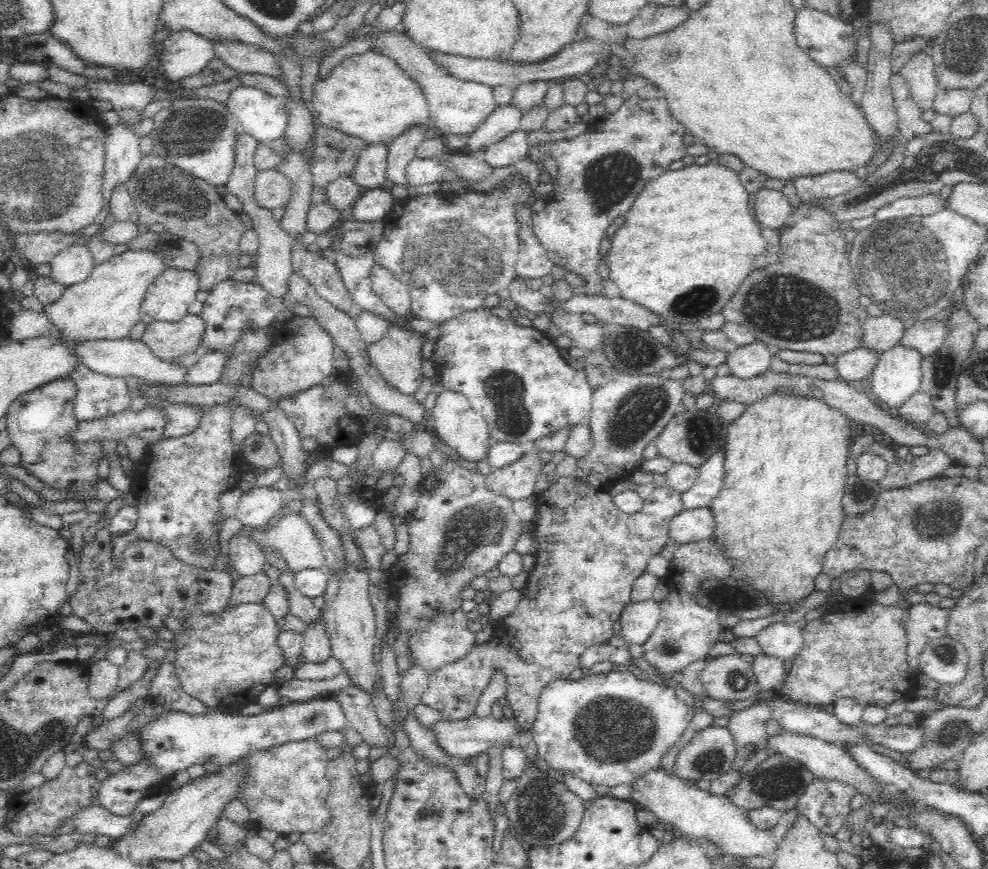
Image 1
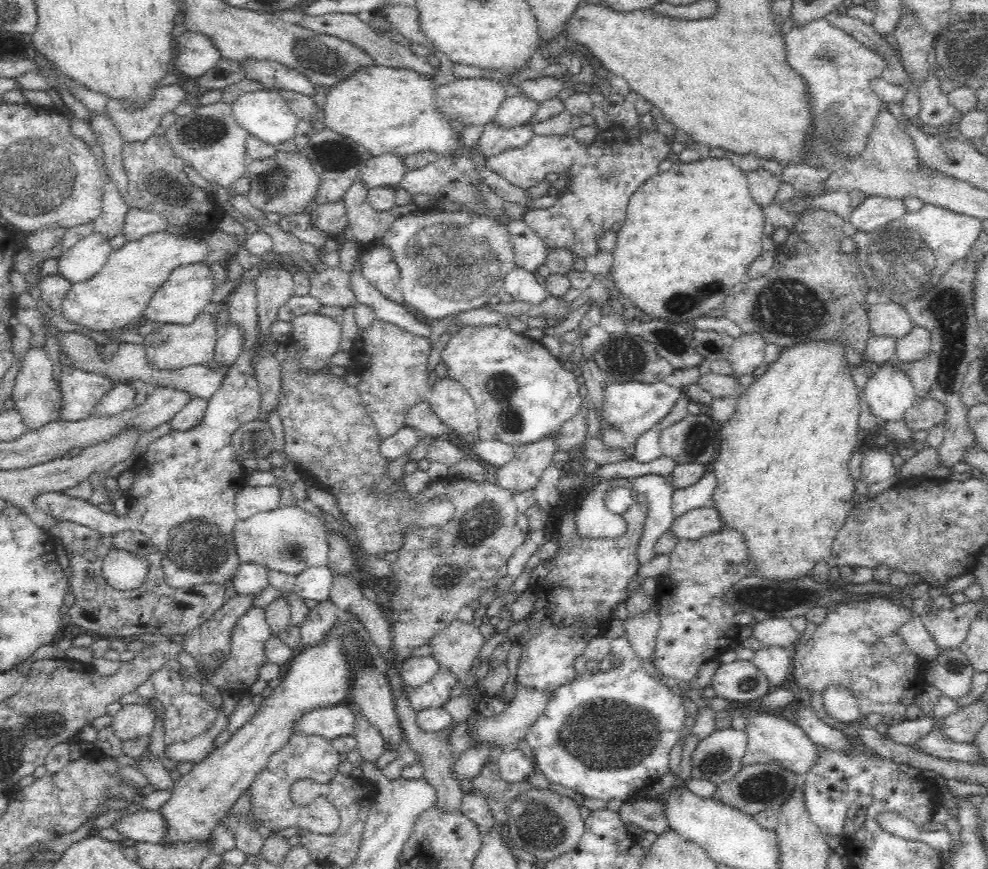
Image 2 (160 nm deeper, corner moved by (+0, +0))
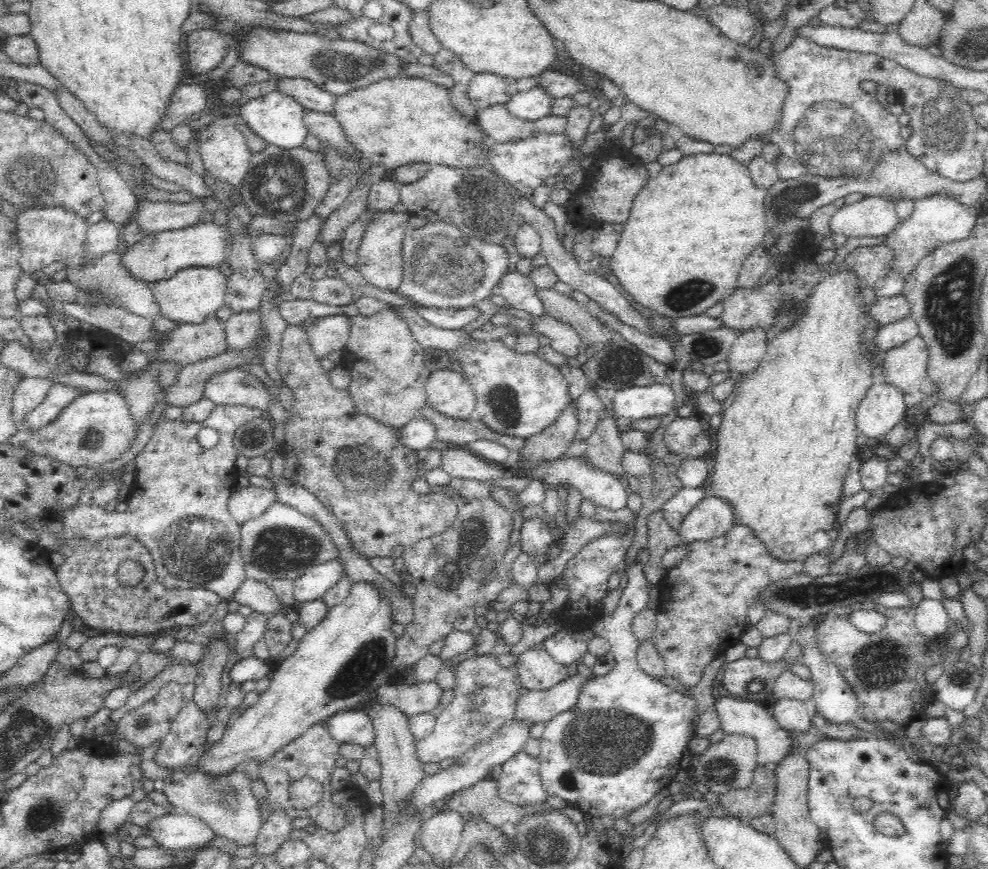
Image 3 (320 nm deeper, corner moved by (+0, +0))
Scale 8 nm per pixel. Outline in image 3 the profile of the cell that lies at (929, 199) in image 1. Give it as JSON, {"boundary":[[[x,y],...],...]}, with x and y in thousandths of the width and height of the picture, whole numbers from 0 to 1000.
{"boundary":[[[876,226],[867,232],[848,239],[842,247],[842,251],[840,251],[840,255],[838,255],[837,269],[840,269],[840,272],[854,269],[857,273],[900,270],[907,262],[907,259],[911,257],[911,252],[905,239],[907,239],[907,235],[903,230],[899,231],[899,229],[890,226]]]}

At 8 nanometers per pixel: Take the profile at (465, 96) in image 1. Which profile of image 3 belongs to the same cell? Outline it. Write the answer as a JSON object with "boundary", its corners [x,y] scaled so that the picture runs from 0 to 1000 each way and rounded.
{"boundary":[[[497,83],[481,84],[473,106],[477,115],[475,130],[478,132],[478,128],[482,124],[513,119],[517,112],[513,105],[514,96],[514,92],[504,85]]]}

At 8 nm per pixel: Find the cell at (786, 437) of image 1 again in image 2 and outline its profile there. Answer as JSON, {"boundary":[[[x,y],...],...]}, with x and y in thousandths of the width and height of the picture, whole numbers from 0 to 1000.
{"boundary":[[[822,391],[822,394],[812,394],[812,396],[802,396],[802,398],[791,400],[788,411],[777,419],[774,430],[765,435],[754,446],[753,452],[746,456],[745,473],[737,484],[731,486],[730,495],[726,497],[726,512],[729,518],[722,533],[718,535],[725,549],[725,562],[720,571],[720,580],[729,588],[729,597],[733,608],[743,609],[753,616],[758,631],[758,643],[762,649],[762,658],[765,658],[766,663],[789,669],[806,667],[806,665],[821,661],[826,647],[832,647],[840,641],[848,611],[852,609],[865,585],[867,572],[864,567],[864,554],[860,549],[858,534],[869,509],[872,451],[867,446],[854,406],[855,396],[845,391]]]}

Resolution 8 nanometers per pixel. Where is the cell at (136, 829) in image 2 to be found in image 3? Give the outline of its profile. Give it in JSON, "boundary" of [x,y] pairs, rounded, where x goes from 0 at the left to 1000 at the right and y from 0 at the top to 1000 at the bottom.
{"boundary":[[[170,933],[150,947],[152,962],[163,975],[174,978],[189,978],[193,974],[210,974],[220,960],[202,942],[188,934]]]}

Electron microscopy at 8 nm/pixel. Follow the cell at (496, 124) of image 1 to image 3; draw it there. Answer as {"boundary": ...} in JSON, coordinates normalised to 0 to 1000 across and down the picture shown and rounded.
{"boundary":[[[543,99],[534,105],[518,109],[511,121],[516,131],[539,139],[557,132],[559,115],[554,104],[550,104],[548,99]]]}

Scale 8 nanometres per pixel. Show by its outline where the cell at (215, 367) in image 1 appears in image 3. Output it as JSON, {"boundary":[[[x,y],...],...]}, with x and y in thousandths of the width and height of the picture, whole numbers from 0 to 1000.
{"boundary":[[[262,356],[236,359],[227,371],[230,403],[245,403],[261,387],[265,375]]]}

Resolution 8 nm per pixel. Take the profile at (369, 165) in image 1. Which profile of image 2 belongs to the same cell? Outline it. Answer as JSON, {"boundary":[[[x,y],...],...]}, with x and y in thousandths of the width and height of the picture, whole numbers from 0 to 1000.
{"boundary":[[[361,207],[347,226],[351,239],[351,262],[354,262],[362,283],[379,274],[388,274],[402,251],[424,242],[423,235],[418,232],[398,237],[395,242],[379,242],[371,231],[371,220],[367,209]]]}

